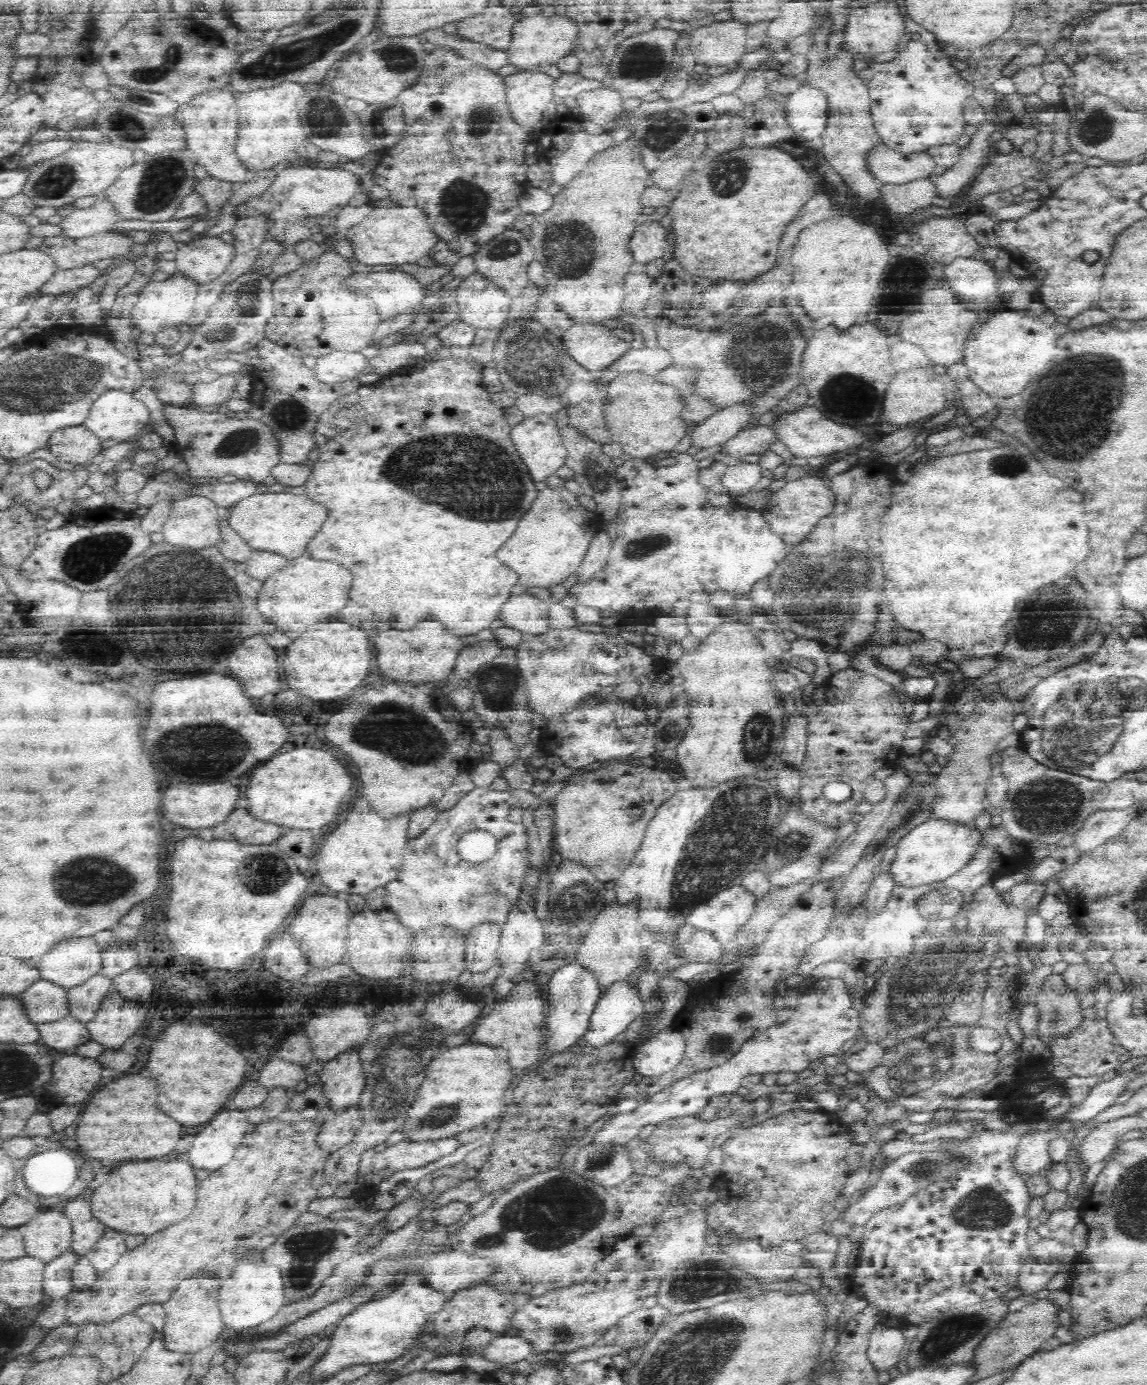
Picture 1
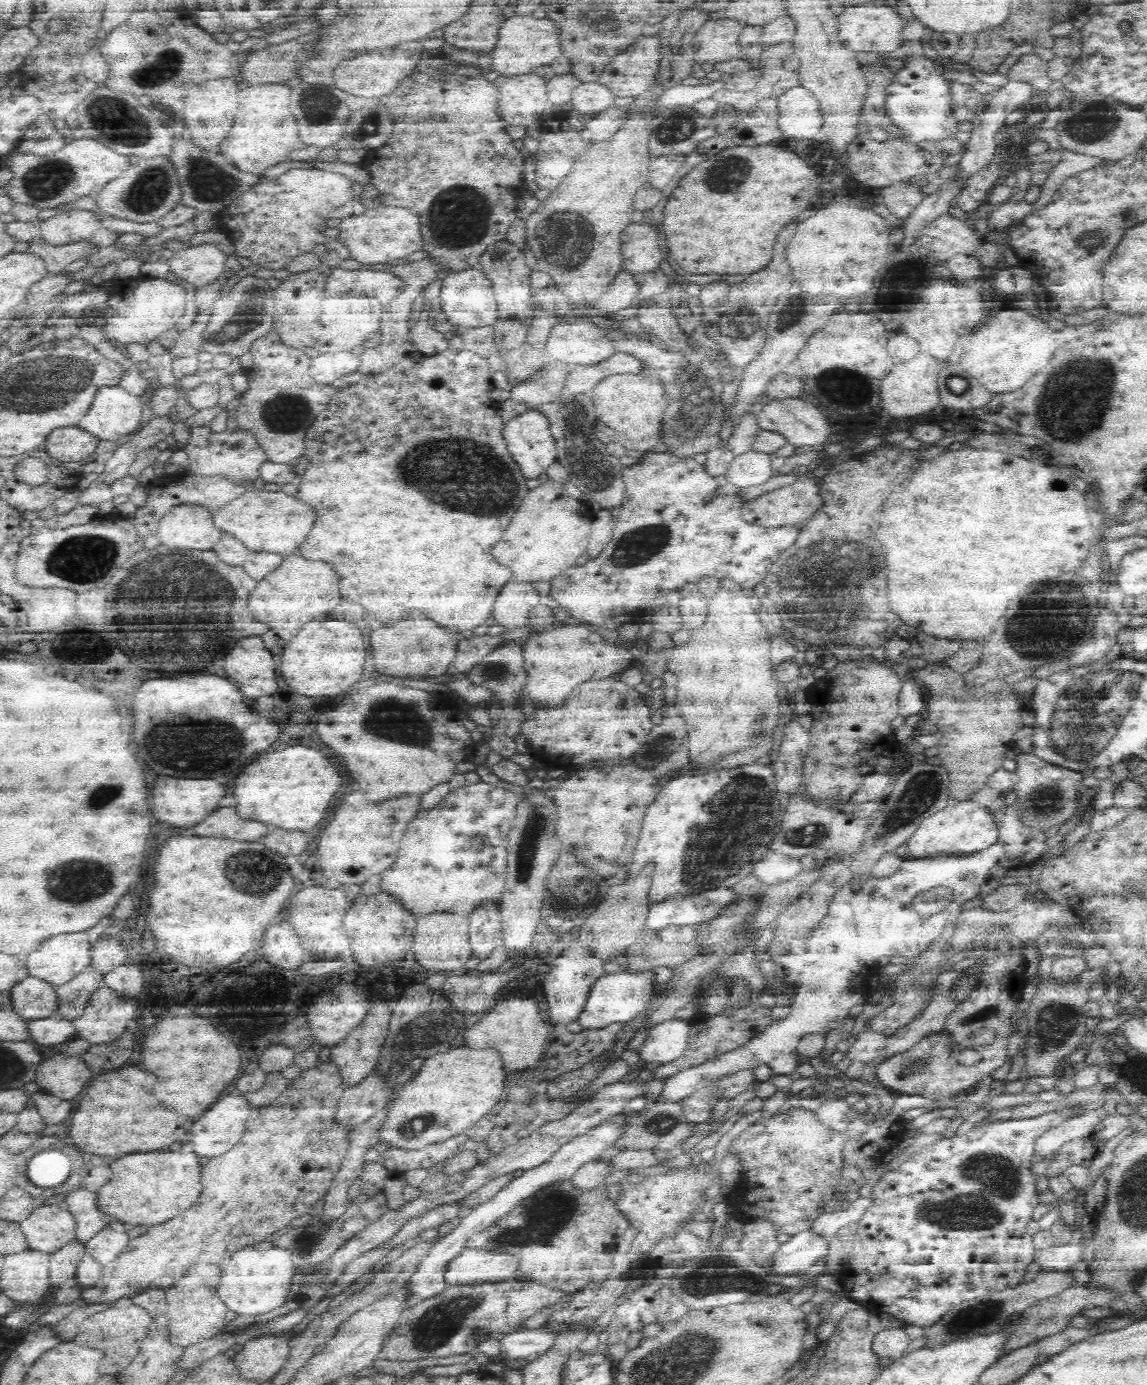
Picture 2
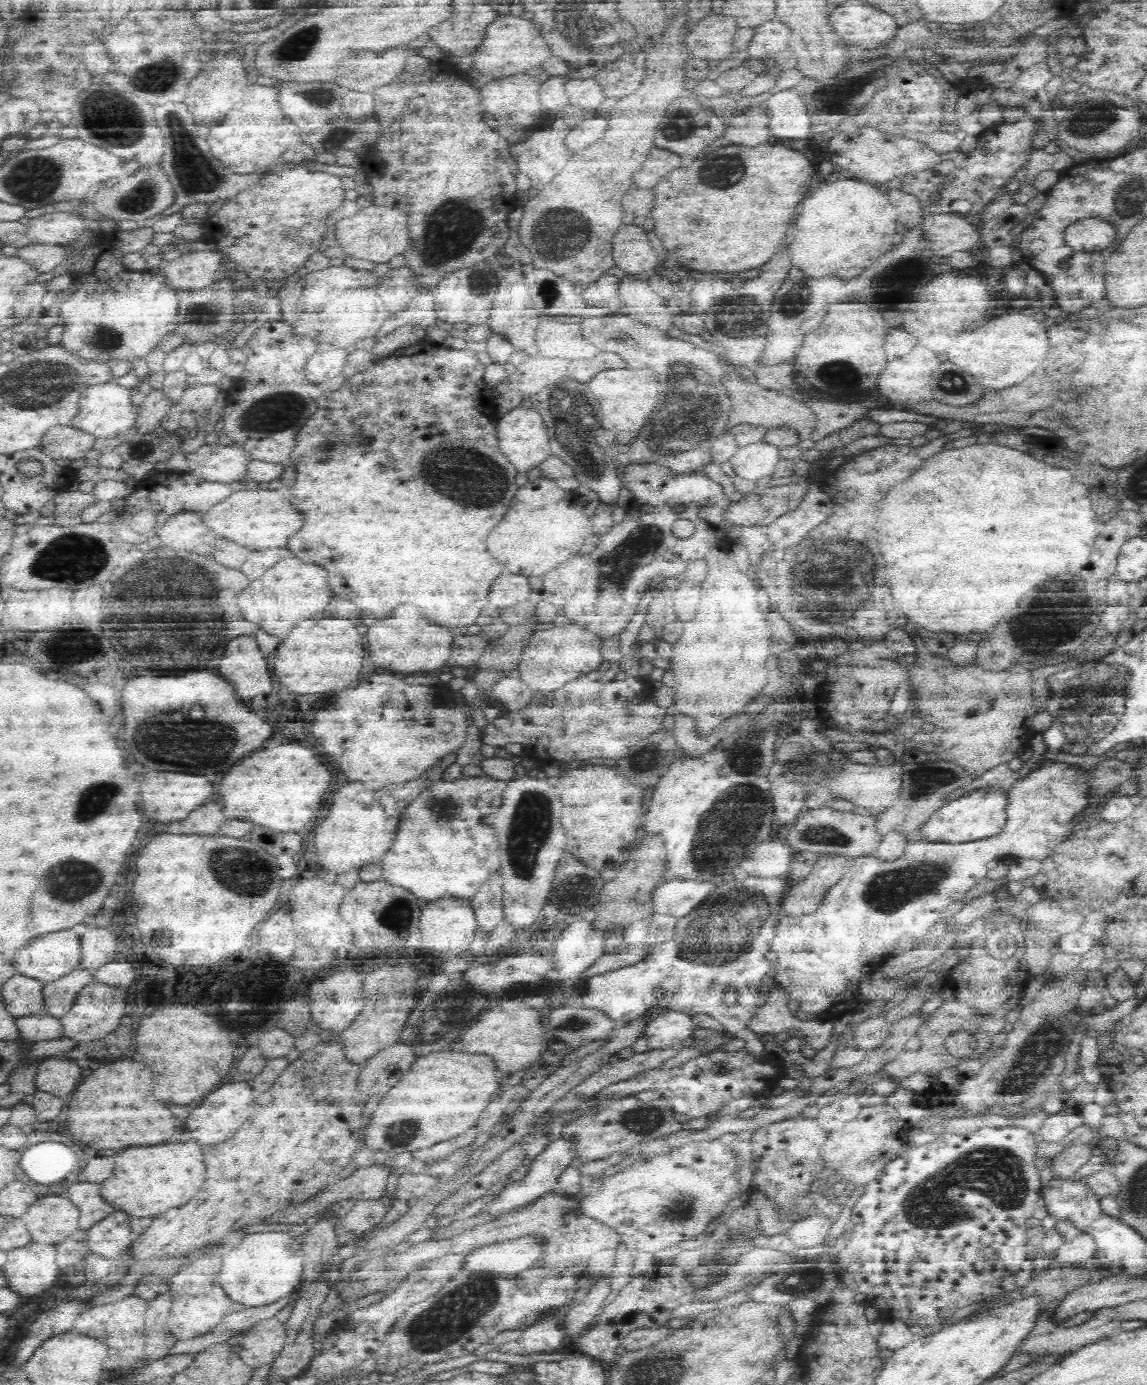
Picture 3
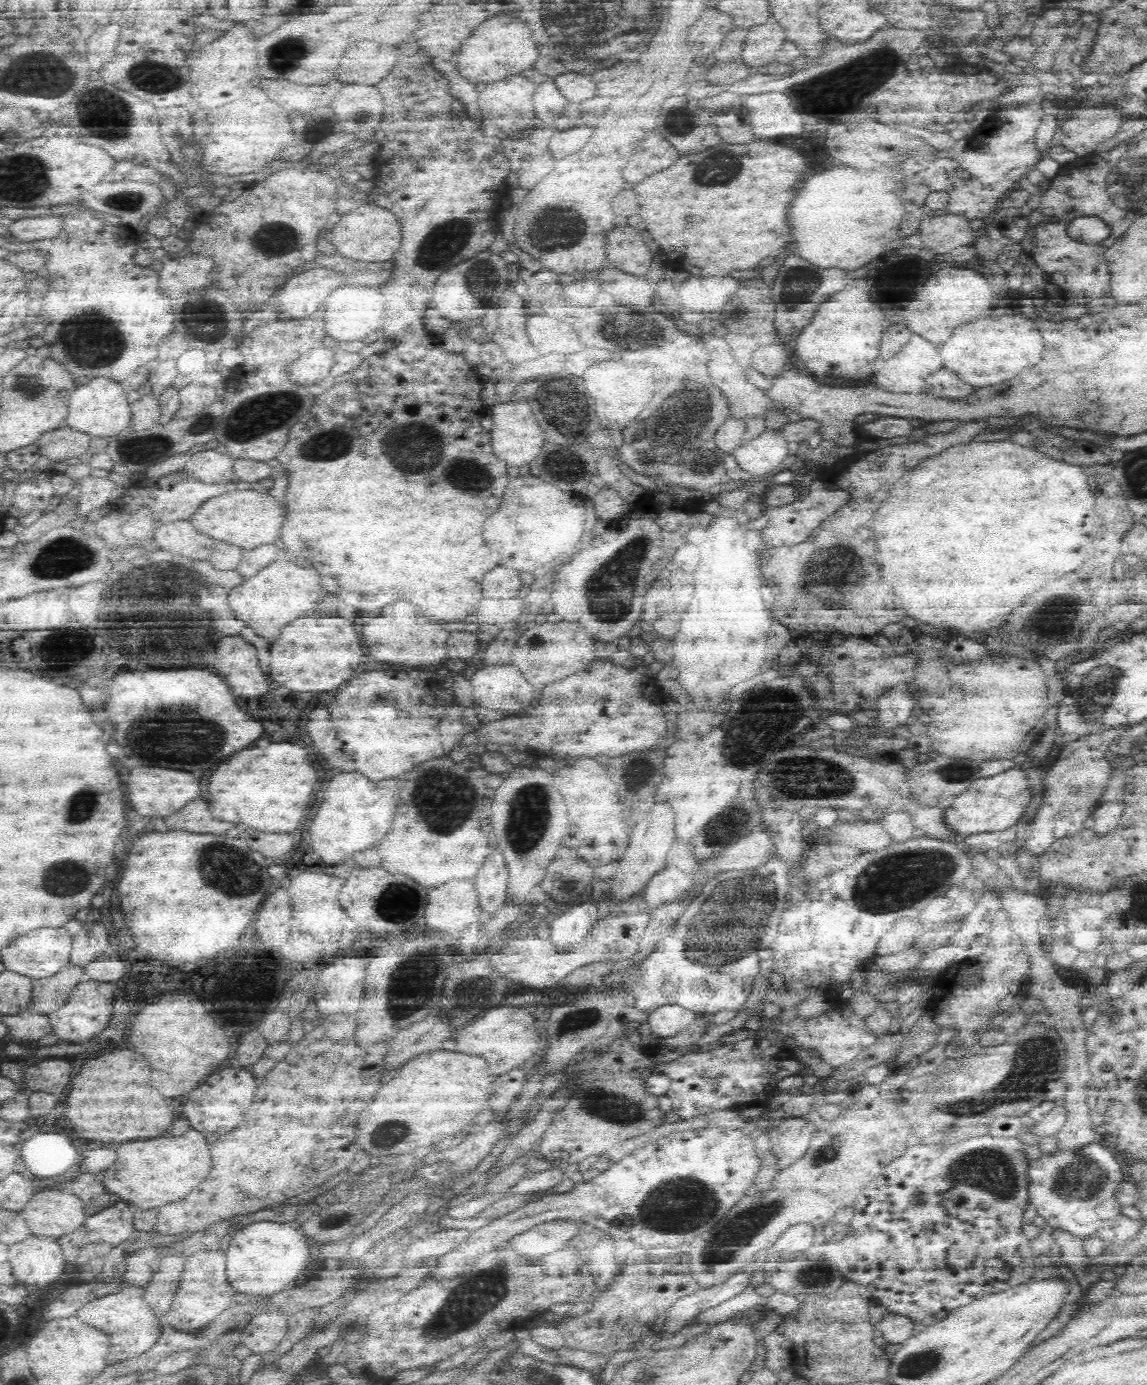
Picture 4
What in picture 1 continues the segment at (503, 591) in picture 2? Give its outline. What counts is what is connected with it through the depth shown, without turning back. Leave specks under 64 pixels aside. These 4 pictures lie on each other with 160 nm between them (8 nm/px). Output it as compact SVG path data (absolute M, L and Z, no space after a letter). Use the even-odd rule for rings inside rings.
M526 589L514 590L506 602L500 606L498 619L508 628L520 631L523 634L545 633L550 628L546 621L546 599L528 594Z

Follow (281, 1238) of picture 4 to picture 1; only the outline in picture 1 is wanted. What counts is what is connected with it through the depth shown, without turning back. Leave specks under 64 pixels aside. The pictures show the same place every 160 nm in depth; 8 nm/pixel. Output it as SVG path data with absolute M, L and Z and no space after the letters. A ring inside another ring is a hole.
M266 1260L236 1264L232 1268L230 1278L222 1282L222 1288L218 1292L218 1304L222 1308L221 1312L224 1312L223 1321L228 1332L234 1329L258 1327L288 1304L284 1281L283 1269L278 1264L268 1263Z

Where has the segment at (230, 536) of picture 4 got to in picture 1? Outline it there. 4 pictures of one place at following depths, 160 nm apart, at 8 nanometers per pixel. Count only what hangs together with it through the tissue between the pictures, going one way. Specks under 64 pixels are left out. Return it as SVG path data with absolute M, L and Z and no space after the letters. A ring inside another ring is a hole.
M260 490L230 508L228 526L236 531L256 550L268 550L284 554L286 558L302 556L304 548L312 540L312 536L320 530L324 522L324 508L306 500L304 496L292 496L286 492L274 494L268 490Z

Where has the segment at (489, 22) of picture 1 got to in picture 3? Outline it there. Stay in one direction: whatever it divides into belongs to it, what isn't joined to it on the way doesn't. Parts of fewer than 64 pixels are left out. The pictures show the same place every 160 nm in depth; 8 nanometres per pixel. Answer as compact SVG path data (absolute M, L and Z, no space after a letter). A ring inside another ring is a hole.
M491 2L476 5L461 5L461 10L454 6L454 16L446 22L428 30L432 42L452 56L470 57L472 50L484 40L489 22L498 15L489 5Z

